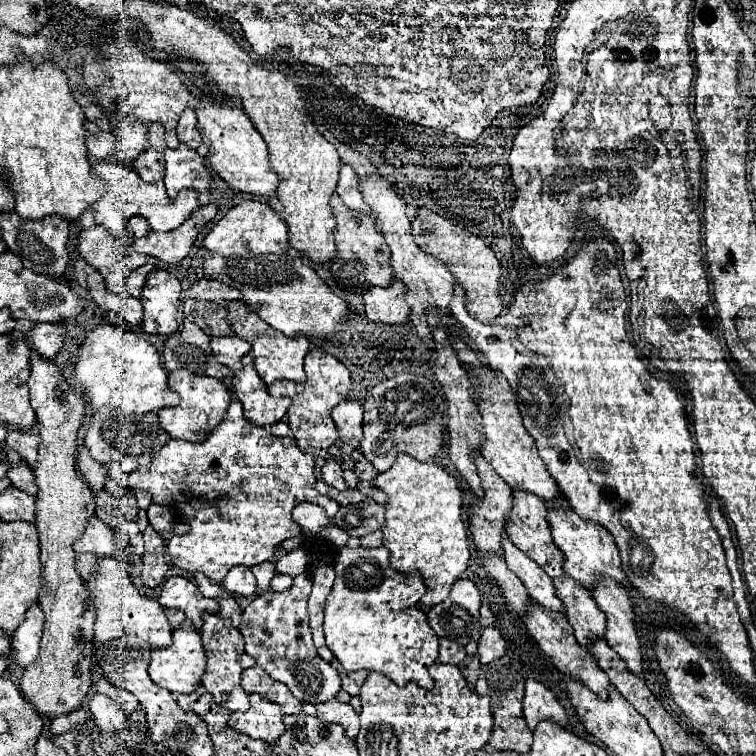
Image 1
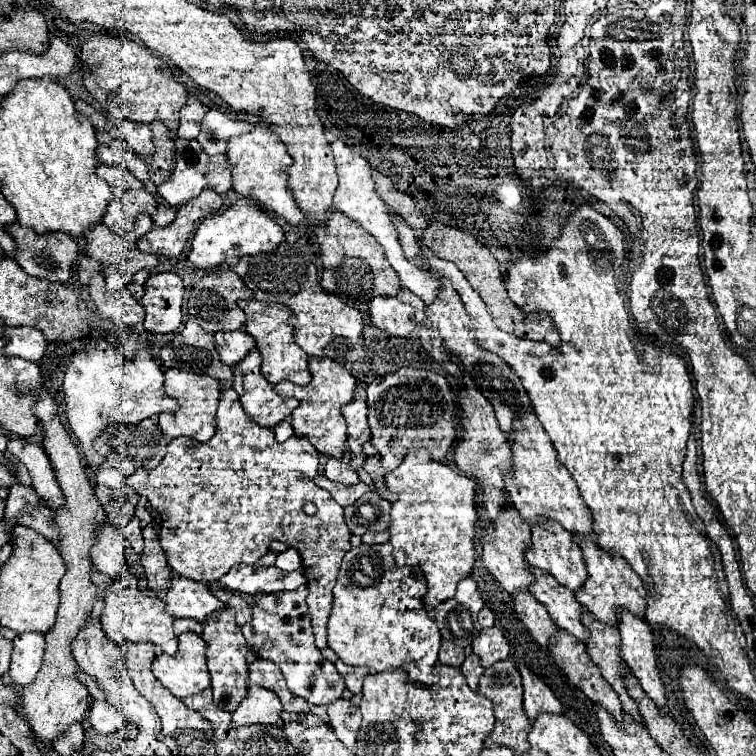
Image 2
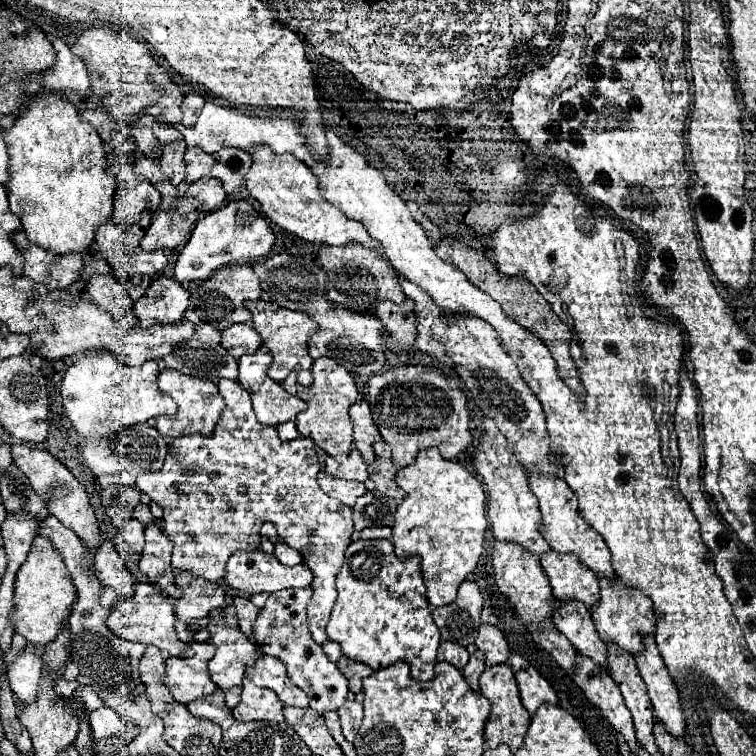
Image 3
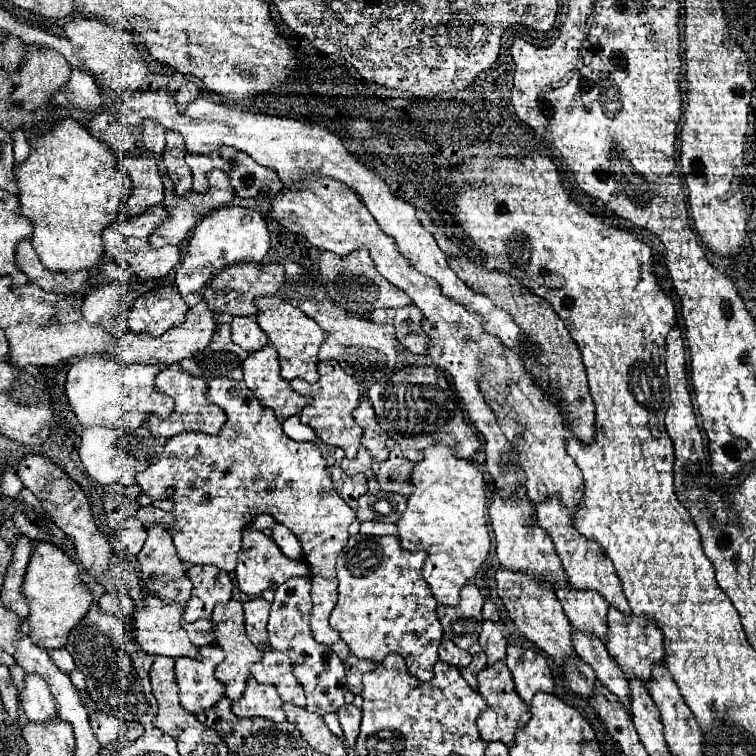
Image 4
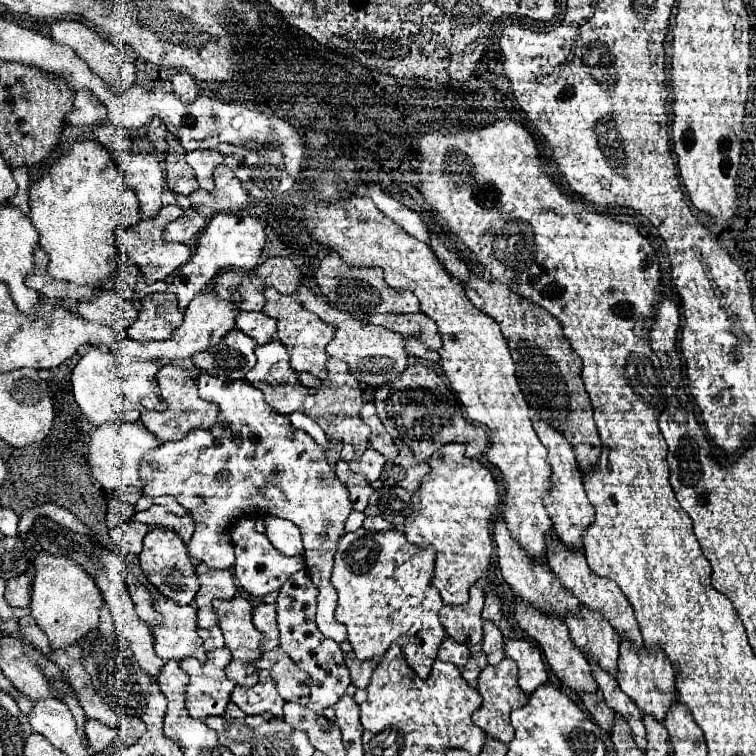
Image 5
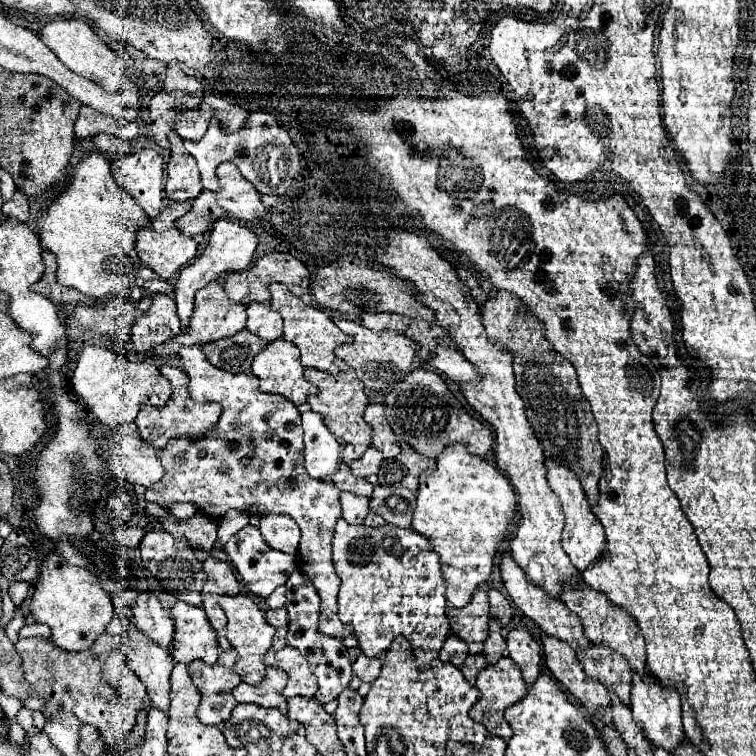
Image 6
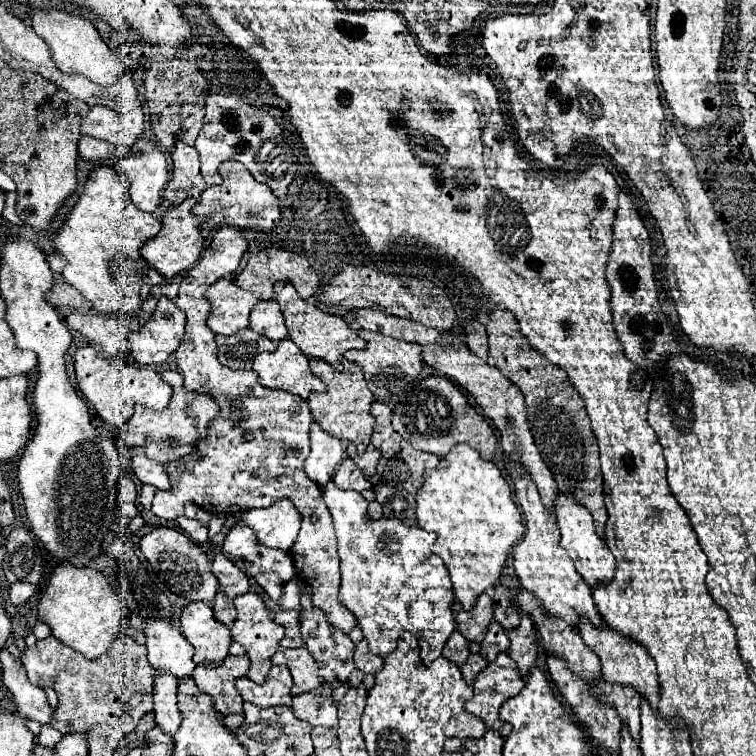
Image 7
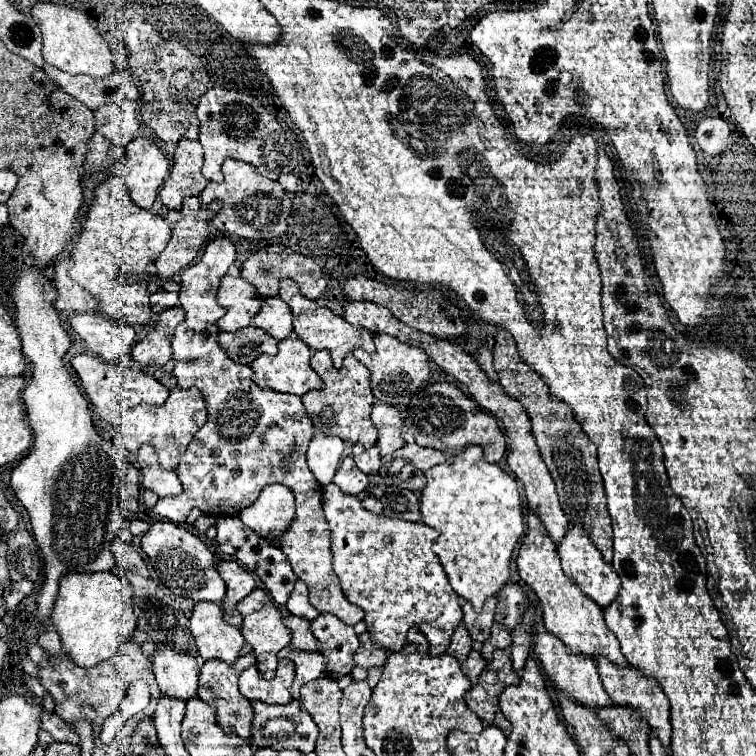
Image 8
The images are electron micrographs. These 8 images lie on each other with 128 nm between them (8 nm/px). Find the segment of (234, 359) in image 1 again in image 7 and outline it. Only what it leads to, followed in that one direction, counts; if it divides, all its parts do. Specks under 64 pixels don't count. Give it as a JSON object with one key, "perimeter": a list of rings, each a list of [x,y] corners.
{"perimeter":[[[258,302],[250,312],[250,328],[262,336],[268,336],[272,342],[280,342],[288,336],[284,326],[284,316],[276,302]]]}

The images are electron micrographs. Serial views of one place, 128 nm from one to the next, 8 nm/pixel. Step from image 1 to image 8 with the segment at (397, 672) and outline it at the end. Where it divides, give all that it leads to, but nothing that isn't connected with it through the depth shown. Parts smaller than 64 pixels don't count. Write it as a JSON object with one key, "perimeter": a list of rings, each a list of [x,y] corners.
{"perimeter":[[[336,484],[324,486],[324,514],[332,528],[334,570],[340,578],[342,592],[348,598],[348,602],[364,610],[364,622],[368,626],[372,642],[390,652],[400,650],[406,642],[408,630],[416,626],[426,636],[430,644],[430,654],[432,656],[444,654],[450,644],[454,628],[462,622],[462,608],[458,594],[452,590],[438,556],[432,552],[432,544],[436,542],[438,532],[426,524],[412,524],[398,518],[372,514],[360,504],[356,496],[344,494],[342,490],[338,490]]]}

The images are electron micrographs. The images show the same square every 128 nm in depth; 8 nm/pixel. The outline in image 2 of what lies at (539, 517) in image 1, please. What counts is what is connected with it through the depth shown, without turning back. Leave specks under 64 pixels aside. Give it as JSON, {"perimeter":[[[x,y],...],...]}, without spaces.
{"perimeter":[[[542,524],[542,528],[532,528],[530,550],[526,550],[524,556],[532,566],[542,568],[544,572],[552,574],[562,586],[566,586],[570,590],[578,590],[586,580],[582,552],[580,552],[578,544],[572,540],[572,534],[566,532],[564,528],[558,528],[558,524]]]}

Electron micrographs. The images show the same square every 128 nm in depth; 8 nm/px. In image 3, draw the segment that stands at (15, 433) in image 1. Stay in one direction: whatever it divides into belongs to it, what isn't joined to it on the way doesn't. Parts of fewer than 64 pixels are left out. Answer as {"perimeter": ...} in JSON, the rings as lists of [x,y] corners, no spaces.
{"perimeter":[[[14,444],[12,446],[12,460],[28,476],[32,488],[42,498],[42,502],[46,504],[50,514],[54,514],[66,528],[74,530],[84,540],[84,544],[88,548],[98,548],[102,544],[104,538],[102,538],[100,528],[96,524],[96,516],[94,516],[94,510],[92,510],[90,502],[88,502],[84,486],[74,478],[74,474],[60,460],[56,460],[50,452],[28,448],[24,444]]]}

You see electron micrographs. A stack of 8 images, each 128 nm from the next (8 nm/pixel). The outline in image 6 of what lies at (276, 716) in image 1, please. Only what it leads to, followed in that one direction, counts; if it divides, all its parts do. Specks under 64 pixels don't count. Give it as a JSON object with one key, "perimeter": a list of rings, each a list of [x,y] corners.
{"perimeter":[[[266,668],[266,676],[262,682],[258,682],[258,686],[250,686],[250,684],[238,684],[234,688],[234,698],[236,702],[242,704],[256,704],[256,706],[264,706],[264,708],[278,708],[282,714],[288,712],[286,708],[286,698],[282,696],[282,688],[286,686],[286,672],[278,670],[278,668]]]}

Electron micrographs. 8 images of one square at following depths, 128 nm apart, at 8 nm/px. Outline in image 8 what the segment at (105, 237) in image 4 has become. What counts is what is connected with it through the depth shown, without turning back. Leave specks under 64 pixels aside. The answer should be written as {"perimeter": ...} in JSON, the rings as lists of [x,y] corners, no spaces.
{"perimeter":[[[186,198],[178,214],[180,220],[172,228],[168,246],[154,260],[160,278],[172,278],[196,260],[198,250],[208,238],[208,222],[216,212],[202,208],[200,198]]]}

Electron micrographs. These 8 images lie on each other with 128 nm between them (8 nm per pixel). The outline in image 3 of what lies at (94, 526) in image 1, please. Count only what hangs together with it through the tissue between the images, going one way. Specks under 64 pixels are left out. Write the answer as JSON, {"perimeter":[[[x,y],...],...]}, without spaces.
{"perimeter":[[[112,540],[102,542],[102,548],[98,548],[98,552],[96,552],[94,566],[96,566],[98,578],[102,580],[102,584],[112,586],[118,596],[132,596],[134,594],[136,582],[134,582],[132,574],[128,572],[122,556],[114,548]]]}

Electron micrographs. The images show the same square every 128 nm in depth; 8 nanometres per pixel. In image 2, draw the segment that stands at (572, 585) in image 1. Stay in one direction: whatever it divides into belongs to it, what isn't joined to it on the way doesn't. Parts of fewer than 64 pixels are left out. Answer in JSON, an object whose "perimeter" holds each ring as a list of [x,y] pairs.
{"perimeter":[[[582,608],[582,624],[590,630],[590,638],[586,640],[586,652],[590,654],[590,660],[600,668],[600,674],[618,694],[624,712],[634,716],[634,720],[642,722],[642,716],[638,712],[638,704],[628,696],[624,682],[620,680],[622,672],[628,672],[628,666],[622,662],[618,654],[618,642],[620,634],[616,626],[606,626],[600,620],[594,620],[586,608]]]}

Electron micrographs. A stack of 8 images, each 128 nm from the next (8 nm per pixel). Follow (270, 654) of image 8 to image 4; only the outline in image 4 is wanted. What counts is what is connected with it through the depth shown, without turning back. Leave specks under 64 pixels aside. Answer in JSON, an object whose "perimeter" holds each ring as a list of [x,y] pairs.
{"perimeter":[[[230,600],[228,604],[216,604],[214,614],[212,614],[212,626],[216,632],[216,644],[224,650],[226,658],[216,666],[216,680],[222,682],[226,686],[226,696],[232,702],[238,702],[244,688],[246,688],[246,678],[250,674],[250,664],[258,662],[262,658],[262,652],[258,652],[258,648],[248,640],[246,632],[244,632],[244,610],[242,604],[236,600]]]}

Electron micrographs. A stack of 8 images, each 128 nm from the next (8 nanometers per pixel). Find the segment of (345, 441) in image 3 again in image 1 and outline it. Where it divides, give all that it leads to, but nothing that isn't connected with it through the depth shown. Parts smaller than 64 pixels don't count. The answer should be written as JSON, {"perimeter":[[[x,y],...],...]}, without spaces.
{"perimeter":[[[322,350],[308,352],[304,360],[304,368],[306,368],[306,382],[276,380],[274,384],[268,386],[268,392],[272,396],[288,396],[292,400],[292,406],[288,408],[286,416],[288,416],[288,426],[298,442],[298,448],[308,454],[326,458],[328,456],[326,450],[338,440],[338,428],[330,412],[338,402],[342,402],[348,396],[352,388],[352,380],[346,366]]]}

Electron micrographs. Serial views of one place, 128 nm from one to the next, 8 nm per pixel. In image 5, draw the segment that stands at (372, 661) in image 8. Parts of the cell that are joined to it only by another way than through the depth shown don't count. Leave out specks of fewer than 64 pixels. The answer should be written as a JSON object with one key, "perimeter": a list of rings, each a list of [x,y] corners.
{"perimeter":[[[352,652],[346,654],[346,666],[348,666],[348,672],[350,672],[350,680],[356,688],[366,688],[368,682],[370,682],[370,676],[374,672],[374,668],[378,664],[368,664],[368,662],[362,662],[358,660]]]}

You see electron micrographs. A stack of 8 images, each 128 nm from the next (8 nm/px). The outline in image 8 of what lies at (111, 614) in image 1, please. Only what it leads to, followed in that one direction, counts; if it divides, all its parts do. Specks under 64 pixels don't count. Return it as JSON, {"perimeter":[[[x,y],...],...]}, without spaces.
{"perimeter":[[[198,602],[192,608],[190,634],[204,660],[218,658],[226,664],[234,664],[244,644],[240,628],[226,624],[220,604],[214,602]]]}

